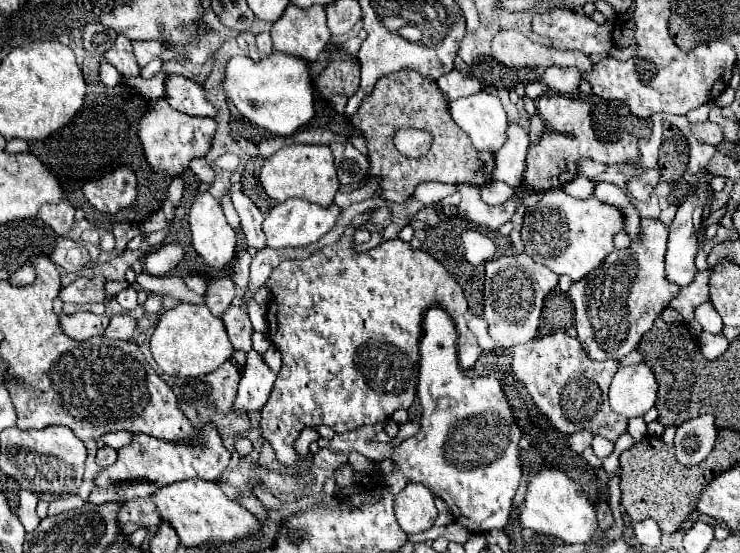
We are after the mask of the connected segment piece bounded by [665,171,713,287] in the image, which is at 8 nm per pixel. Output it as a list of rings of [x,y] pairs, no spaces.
[[[707,171],[707,177],[701,177],[695,191],[689,195],[689,201],[685,201],[673,223],[671,223],[671,233],[669,233],[669,243],[667,243],[667,255],[665,255],[665,269],[667,269],[667,279],[677,283],[677,285],[689,285],[693,283],[695,275],[697,275],[697,267],[695,267],[695,257],[699,251],[699,229],[701,229],[701,221],[703,221],[703,209],[707,207],[709,201],[709,191],[711,191],[711,179],[713,173]]]

